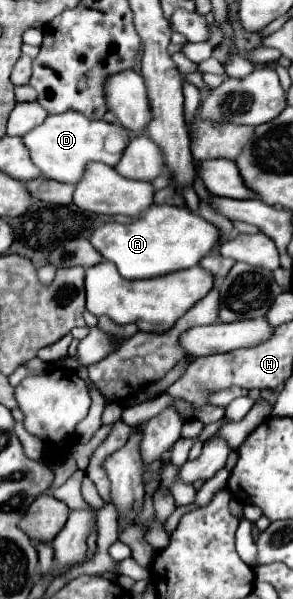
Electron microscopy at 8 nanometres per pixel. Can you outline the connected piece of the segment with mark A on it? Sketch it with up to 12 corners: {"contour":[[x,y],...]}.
{"contour":[[154,204],[90,242],[122,278],[198,266],[222,232],[186,206]]}

